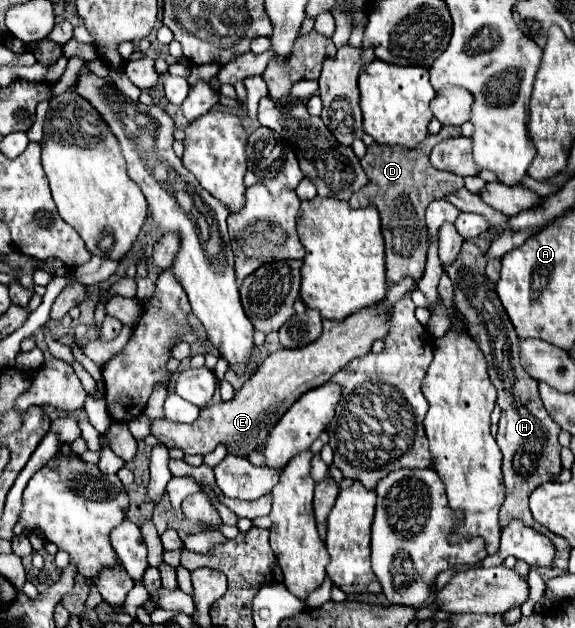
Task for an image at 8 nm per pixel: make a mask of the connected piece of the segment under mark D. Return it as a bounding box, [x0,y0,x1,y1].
[351,127,463,283]

